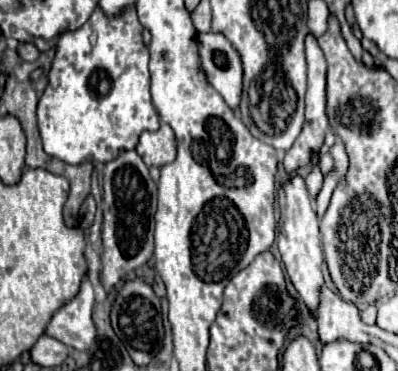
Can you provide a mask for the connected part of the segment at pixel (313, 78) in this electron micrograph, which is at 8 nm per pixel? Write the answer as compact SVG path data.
M309 34L305 40L305 54L307 54L307 64L309 64L309 82L307 82L307 96L305 96L305 124L303 130L293 144L293 148L285 154L283 158L283 168L285 174L295 174L299 168L309 166L313 162L313 154L317 154L323 146L325 140L325 130L329 128L329 116L327 116L327 62L325 56L317 44L317 40Z

